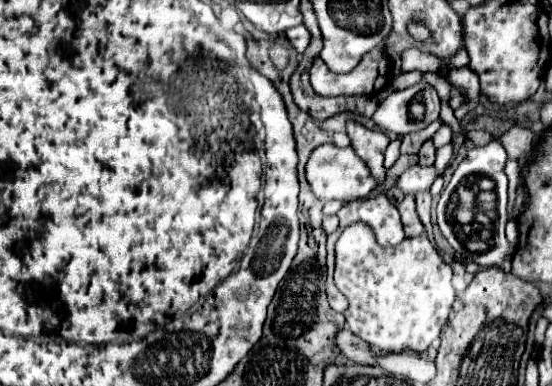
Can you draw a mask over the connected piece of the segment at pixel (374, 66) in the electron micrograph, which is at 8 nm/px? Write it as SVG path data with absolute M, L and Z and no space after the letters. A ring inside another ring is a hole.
M366 55L350 73L336 75L326 69L326 63L318 57L310 69L310 81L318 95L334 97L334 95L372 95L376 91L376 81L380 77L378 59Z

